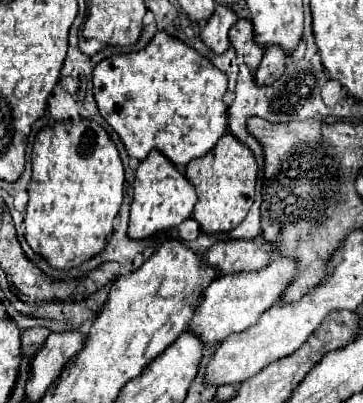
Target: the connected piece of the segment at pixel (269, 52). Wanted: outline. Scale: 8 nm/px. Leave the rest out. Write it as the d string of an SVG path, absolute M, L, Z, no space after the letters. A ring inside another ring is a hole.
M279 45L267 47L263 61L255 71L255 79L259 81L259 85L271 85L273 81L277 81L285 71L287 59L289 59L289 55L283 53L283 49L279 49Z

